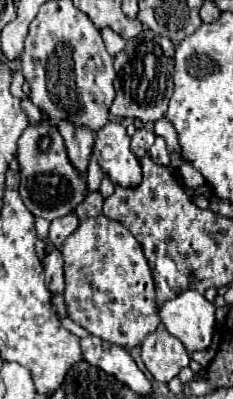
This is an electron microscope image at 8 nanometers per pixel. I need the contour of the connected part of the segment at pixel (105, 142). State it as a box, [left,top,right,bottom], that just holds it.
[94,121,142,187]

